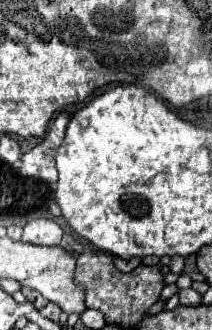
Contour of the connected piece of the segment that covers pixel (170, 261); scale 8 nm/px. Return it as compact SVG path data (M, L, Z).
M163 256L163 258L161 258L161 264L167 266L173 274L181 274L183 262L185 262L185 258L181 258L181 256Z

